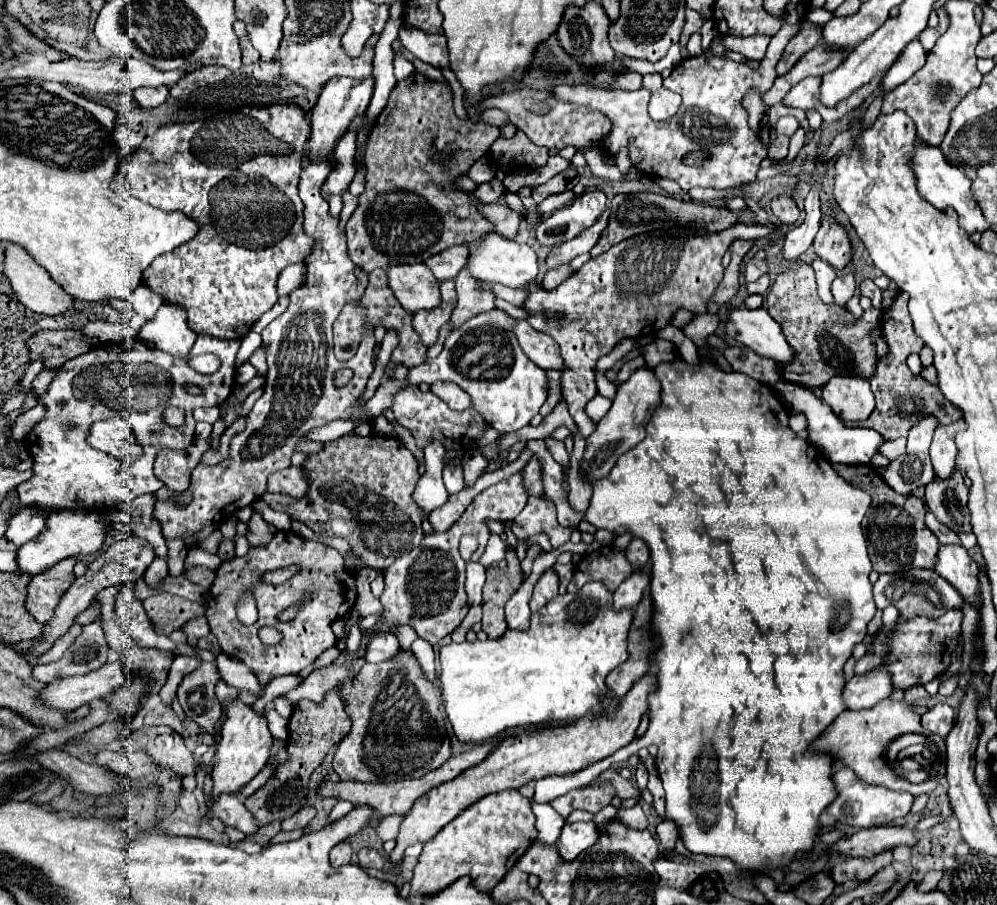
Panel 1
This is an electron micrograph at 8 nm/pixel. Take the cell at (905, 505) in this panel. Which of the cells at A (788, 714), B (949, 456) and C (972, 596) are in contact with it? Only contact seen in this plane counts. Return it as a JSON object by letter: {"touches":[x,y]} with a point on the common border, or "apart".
{"A":{"touches":[864,515]},"B":"apart","C":{"touches":[936,557]}}

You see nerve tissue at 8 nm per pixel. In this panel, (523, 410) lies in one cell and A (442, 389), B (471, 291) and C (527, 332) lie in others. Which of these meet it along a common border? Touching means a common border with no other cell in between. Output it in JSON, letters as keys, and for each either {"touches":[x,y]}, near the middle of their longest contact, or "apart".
{"A":{"touches":[455,385]},"B":{"touches":[473,316]},"C":{"touches":[523,350]}}

